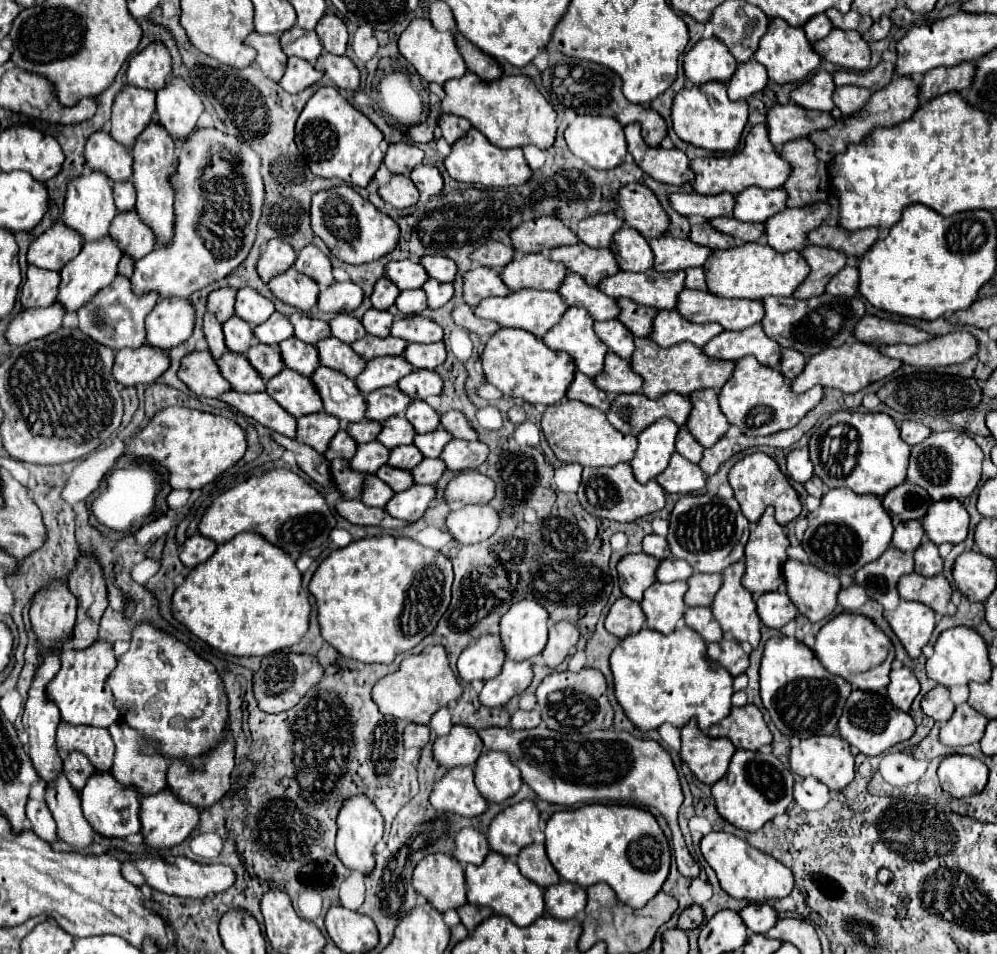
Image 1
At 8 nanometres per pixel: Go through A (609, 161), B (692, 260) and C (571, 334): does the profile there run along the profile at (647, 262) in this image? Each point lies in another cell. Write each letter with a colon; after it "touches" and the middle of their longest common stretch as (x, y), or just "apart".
A: apart
B: touches (653, 253)
C: apart

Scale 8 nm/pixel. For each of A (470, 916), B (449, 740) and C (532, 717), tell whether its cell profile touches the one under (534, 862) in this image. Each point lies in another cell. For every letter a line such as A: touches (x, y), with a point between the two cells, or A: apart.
A: apart
B: apart
C: apart

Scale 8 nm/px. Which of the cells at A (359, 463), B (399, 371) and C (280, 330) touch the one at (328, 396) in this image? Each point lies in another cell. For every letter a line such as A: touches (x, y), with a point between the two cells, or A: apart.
A: apart
B: touches (358, 388)
C: apart

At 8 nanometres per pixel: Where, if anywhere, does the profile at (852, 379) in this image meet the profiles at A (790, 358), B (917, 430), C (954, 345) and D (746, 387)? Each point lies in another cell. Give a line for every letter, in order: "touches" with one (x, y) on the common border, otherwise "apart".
A: touches (802, 370)
B: apart
C: touches (889, 356)
D: touches (806, 390)

